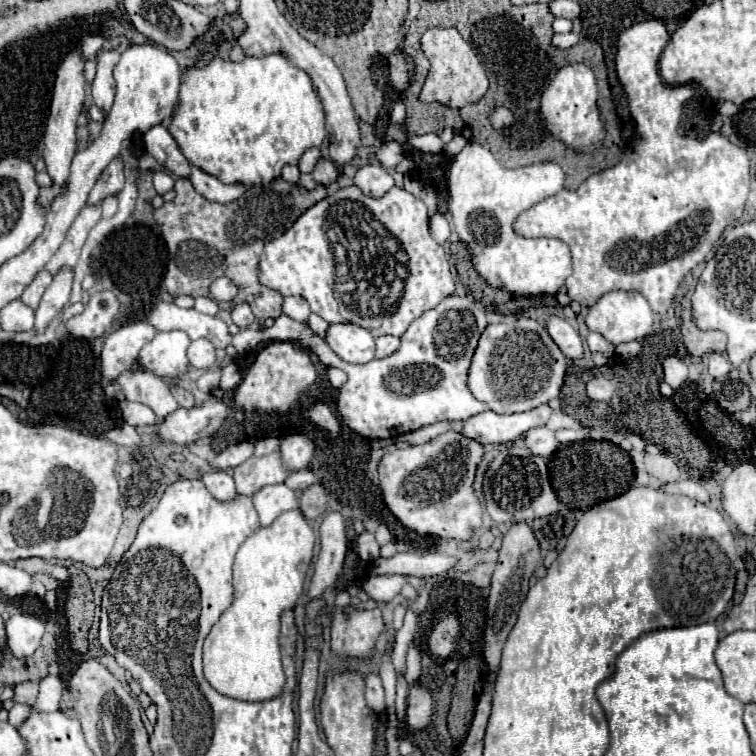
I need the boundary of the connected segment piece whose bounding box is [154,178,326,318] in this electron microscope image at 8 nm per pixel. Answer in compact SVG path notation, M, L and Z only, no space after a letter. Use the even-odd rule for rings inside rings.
M178 178L174 192L176 198L172 202L154 210L154 220L168 248L168 266L164 274L166 290L172 296L208 296L208 284L224 274L240 290L228 306L246 302L256 318L278 318L282 312L282 294L268 286L260 286L258 278L262 248L272 238L284 234L306 208L326 198L326 188L318 184L314 190L306 190L276 178L268 186L248 186L246 194L236 202L218 204L198 194L188 178ZM252 198L256 198L256 202L252 202Z

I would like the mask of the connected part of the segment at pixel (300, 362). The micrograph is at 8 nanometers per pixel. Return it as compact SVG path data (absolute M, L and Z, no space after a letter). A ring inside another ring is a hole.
M270 342L264 346L246 376L234 390L234 402L242 410L264 412L264 414L284 414L300 402L300 396L316 382L316 368L310 360L308 350L296 346L294 342Z

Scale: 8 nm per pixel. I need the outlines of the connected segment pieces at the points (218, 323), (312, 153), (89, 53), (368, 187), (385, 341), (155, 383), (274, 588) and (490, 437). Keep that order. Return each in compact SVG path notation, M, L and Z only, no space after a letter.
M154 302L144 316L144 322L152 324L158 332L184 330L192 340L212 338L216 348L226 348L232 342L228 326L220 318L200 314L194 308L178 308L172 302Z
M308 148L302 156L300 156L300 160L298 160L298 168L300 168L300 172L308 172L308 170L312 170L312 166L316 164L316 158L320 158L322 154L320 154L320 150L318 148Z
M88 36L88 38L84 38L82 40L82 52L80 52L82 60L88 60L88 58L96 56L96 52L102 48L102 42L104 42L102 36Z
M368 164L368 166L362 166L356 176L354 176L354 184L366 194L366 196L384 196L392 186L394 186L394 180L392 176L388 174L388 170L384 170L382 166L378 164Z
M380 336L376 338L376 358L386 358L388 354L396 352L400 346L400 340L396 336Z
M126 370L114 380L114 384L122 390L126 400L150 406L158 418L164 418L164 414L170 414L178 408L178 402L174 400L170 386L154 374Z
M290 510L280 514L270 526L254 532L238 550L234 560L234 590L236 602L220 616L214 624L212 632L204 642L204 676L208 682L220 690L220 694L228 694L230 698L244 700L264 700L280 694L284 686L284 670L280 664L280 648L278 648L278 632L280 632L280 614L286 608L294 608L302 584L304 574L308 570L314 548L314 532L300 510Z
M548 404L522 414L496 414L492 410L486 410L466 420L462 434L468 434L468 438L476 438L480 444L512 442L526 434L530 428L544 426L552 412L554 410Z

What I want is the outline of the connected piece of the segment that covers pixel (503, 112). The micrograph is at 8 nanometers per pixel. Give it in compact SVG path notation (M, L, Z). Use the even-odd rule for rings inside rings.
M496 108L492 114L490 114L490 120L492 120L492 124L494 126L506 126L506 124L510 124L512 120L514 120L514 116L512 116L512 112L508 110L508 108Z

